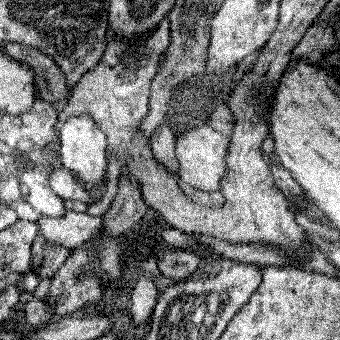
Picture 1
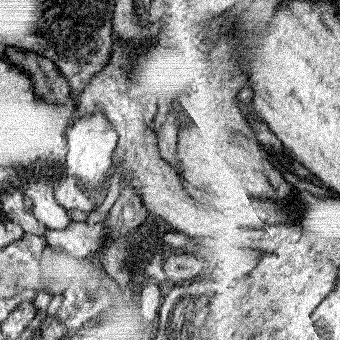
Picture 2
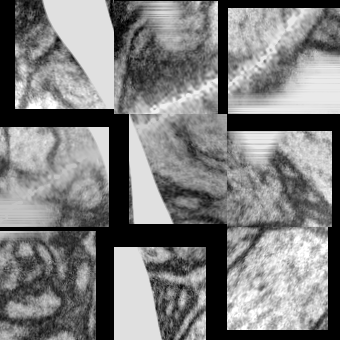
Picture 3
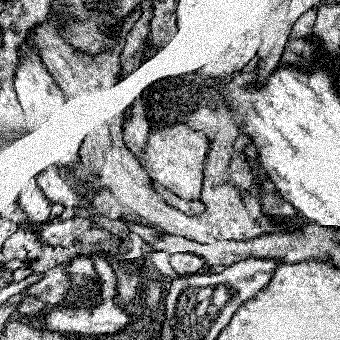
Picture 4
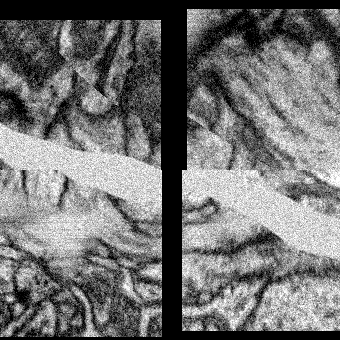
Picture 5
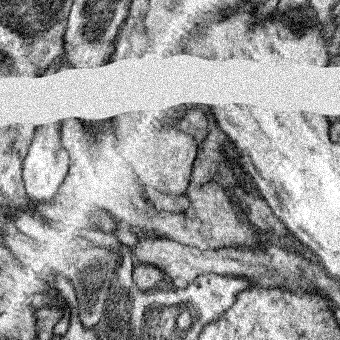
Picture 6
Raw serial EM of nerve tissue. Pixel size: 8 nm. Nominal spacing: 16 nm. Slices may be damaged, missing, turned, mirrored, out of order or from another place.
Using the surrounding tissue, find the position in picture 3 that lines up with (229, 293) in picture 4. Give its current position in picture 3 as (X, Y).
(188, 299)

